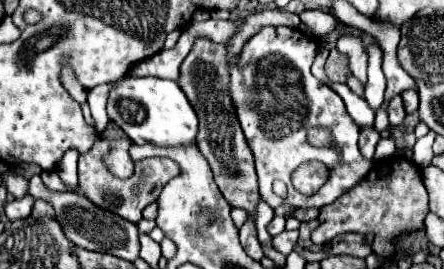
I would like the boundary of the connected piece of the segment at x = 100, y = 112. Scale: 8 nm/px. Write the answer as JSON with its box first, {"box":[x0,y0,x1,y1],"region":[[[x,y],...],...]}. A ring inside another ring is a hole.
{"box":[88,85,112,133],"region":[[[100,85],[88,91],[88,105],[92,111],[92,117],[96,121],[96,131],[102,133],[104,127],[108,125],[108,117],[106,117],[106,99],[108,99],[108,91],[112,85]]]}

